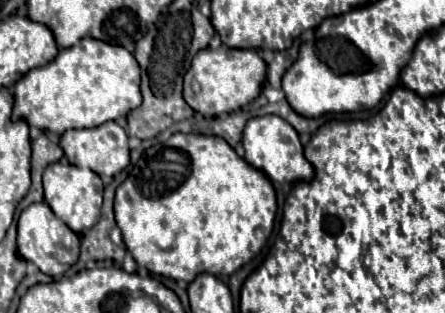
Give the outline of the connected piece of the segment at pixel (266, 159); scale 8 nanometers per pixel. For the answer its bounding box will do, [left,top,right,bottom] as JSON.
[243,115,313,183]

